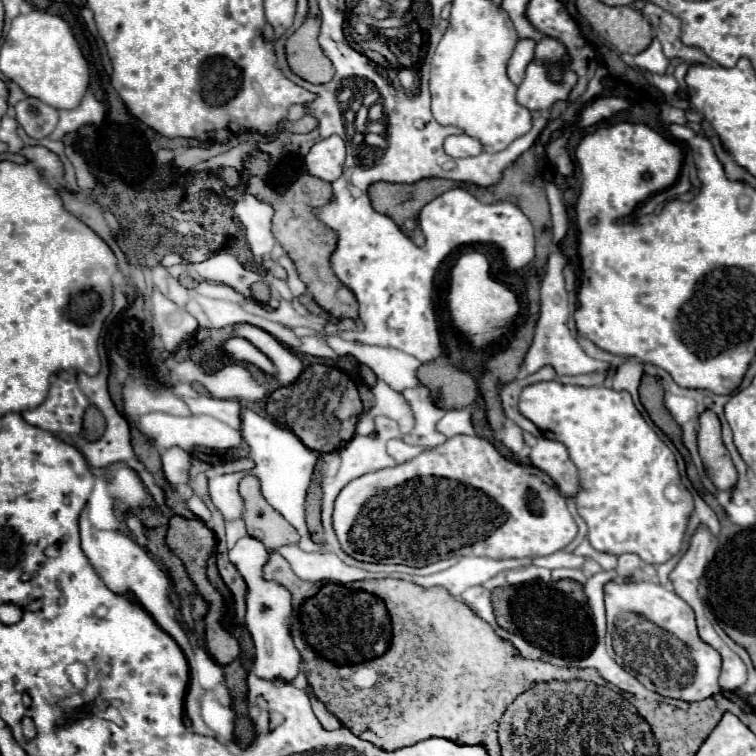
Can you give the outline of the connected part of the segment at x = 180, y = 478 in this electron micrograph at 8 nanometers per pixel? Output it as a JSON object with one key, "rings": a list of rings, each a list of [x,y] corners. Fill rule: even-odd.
{"rings":[[[170,447],[162,453],[162,471],[170,485],[184,485],[188,483],[188,469],[190,469],[190,453],[180,447]]]}

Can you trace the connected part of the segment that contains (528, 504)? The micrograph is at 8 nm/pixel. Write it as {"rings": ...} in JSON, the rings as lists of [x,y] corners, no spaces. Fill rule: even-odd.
{"rings":[[[456,435],[440,447],[422,451],[402,465],[380,469],[350,481],[336,499],[332,519],[342,549],[354,559],[404,563],[412,567],[424,567],[454,555],[492,559],[552,555],[564,549],[578,533],[576,521],[566,507],[566,499],[546,473],[504,459],[490,441],[476,435]]]}

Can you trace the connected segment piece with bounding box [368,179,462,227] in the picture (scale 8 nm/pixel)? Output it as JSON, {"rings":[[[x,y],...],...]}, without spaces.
{"rings":[[[422,179],[418,183],[412,183],[412,185],[400,185],[400,183],[374,183],[370,189],[368,189],[368,195],[370,195],[370,201],[372,201],[372,207],[382,213],[382,215],[388,215],[398,227],[404,227],[404,221],[406,219],[418,219],[418,213],[422,211],[422,207],[426,203],[430,203],[432,199],[436,199],[436,195],[442,195],[444,191],[452,189],[454,185],[462,185],[462,183],[454,183],[454,181],[444,181],[444,179]]]}

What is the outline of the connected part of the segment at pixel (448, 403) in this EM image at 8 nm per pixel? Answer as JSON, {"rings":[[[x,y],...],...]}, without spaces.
{"rings":[[[440,357],[434,363],[424,363],[418,369],[418,379],[426,387],[430,387],[430,391],[434,391],[432,395],[442,401],[438,405],[444,409],[468,407],[470,403],[474,403],[478,393],[472,377],[452,367],[446,357]]]}

